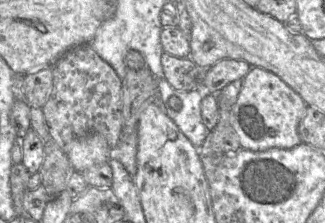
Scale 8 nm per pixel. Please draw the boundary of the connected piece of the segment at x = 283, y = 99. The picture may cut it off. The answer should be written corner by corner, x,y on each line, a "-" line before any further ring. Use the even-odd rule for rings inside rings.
251,67
243,78
238,98
231,110
231,126
236,132
241,148
265,151
270,148
291,149
301,143
298,125
308,107
301,96
277,75
261,67

